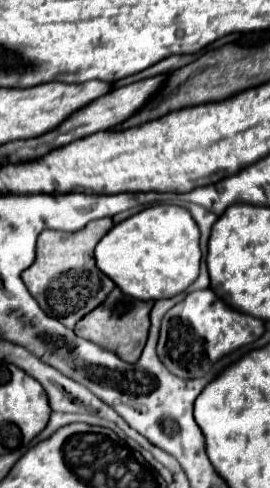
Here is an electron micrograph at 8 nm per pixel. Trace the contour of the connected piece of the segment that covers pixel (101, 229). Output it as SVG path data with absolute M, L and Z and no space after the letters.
M112 218L92 220L78 232L58 232L58 230L44 230L38 236L36 246L36 260L34 264L22 272L22 280L40 308L62 322L66 328L74 328L74 324L100 306L106 296L114 290L114 282L96 268L94 262L94 246L100 238L110 232L114 226Z

